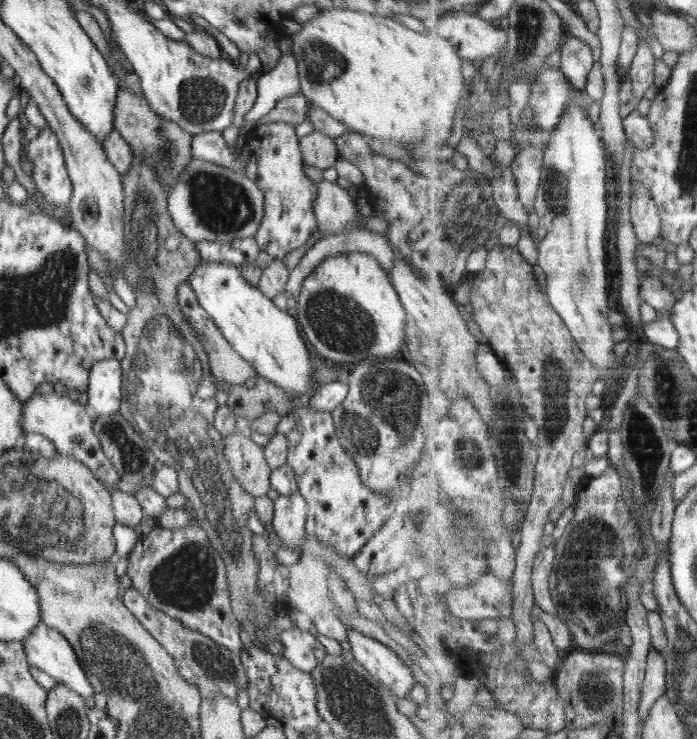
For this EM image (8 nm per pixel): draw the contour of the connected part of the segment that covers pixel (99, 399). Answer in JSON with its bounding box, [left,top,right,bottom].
[88,361,122,416]

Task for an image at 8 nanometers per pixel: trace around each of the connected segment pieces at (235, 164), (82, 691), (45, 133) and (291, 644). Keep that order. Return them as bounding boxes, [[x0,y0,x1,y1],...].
[[191,131,245,176],[23,622,95,699],[23,124,73,205],[279,628,327,673]]

